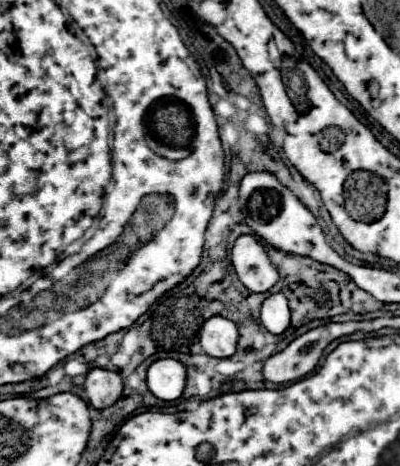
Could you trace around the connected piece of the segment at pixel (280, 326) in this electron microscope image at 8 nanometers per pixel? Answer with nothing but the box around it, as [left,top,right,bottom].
[261,294,291,334]

